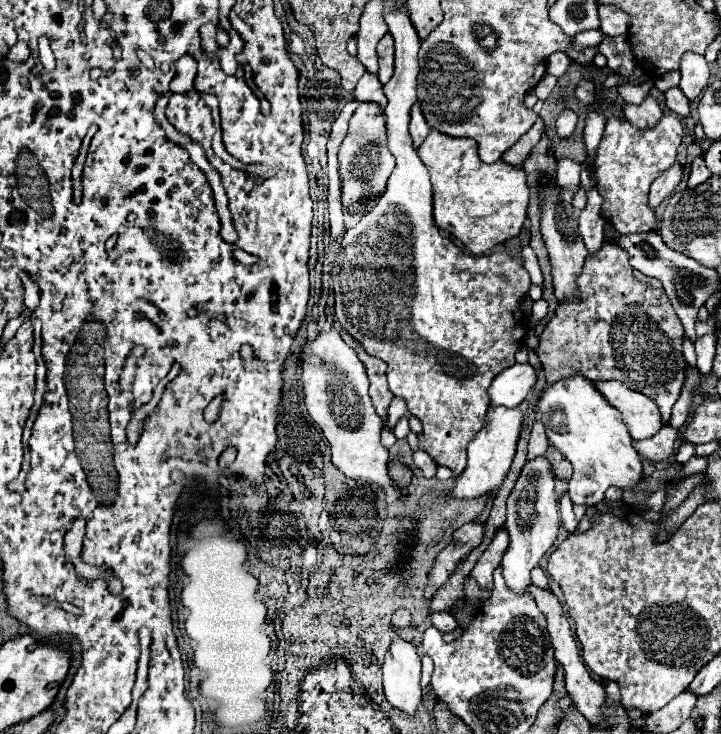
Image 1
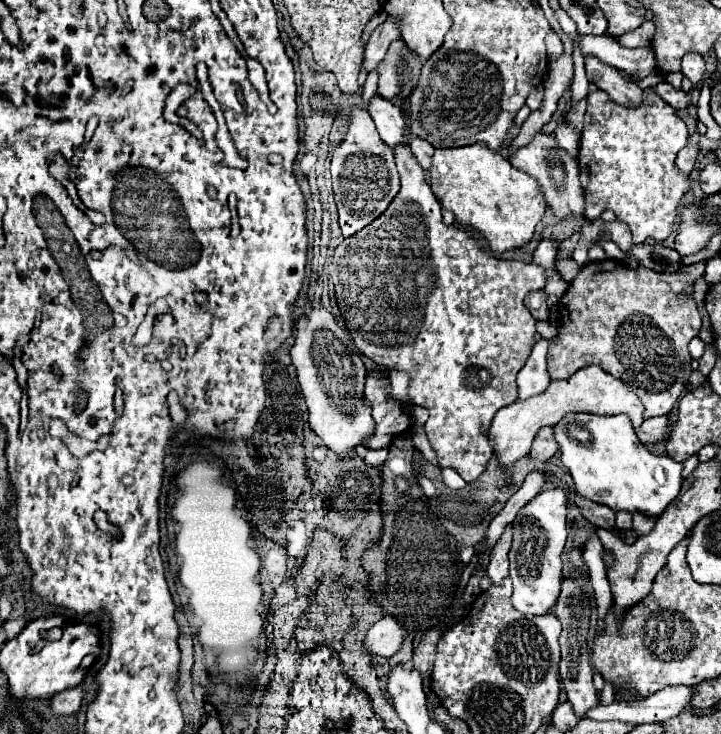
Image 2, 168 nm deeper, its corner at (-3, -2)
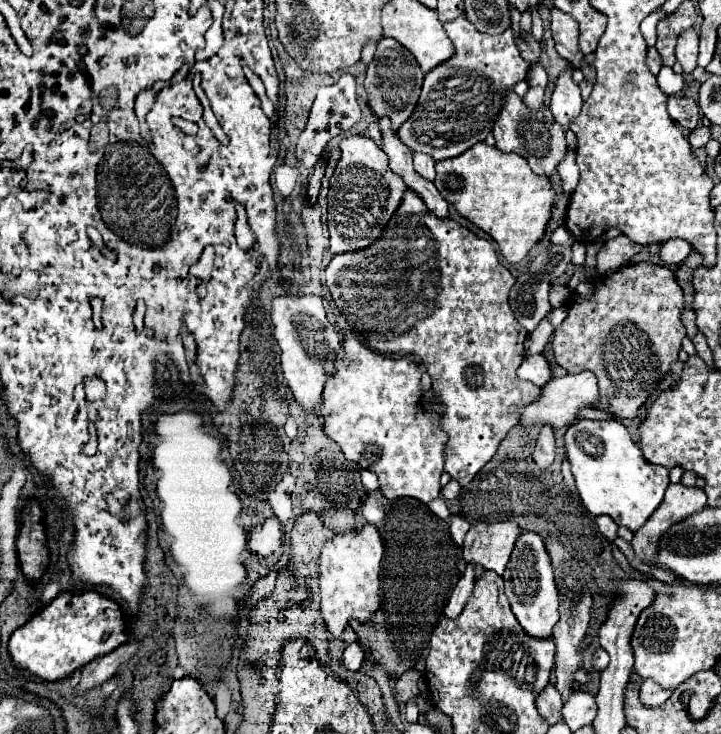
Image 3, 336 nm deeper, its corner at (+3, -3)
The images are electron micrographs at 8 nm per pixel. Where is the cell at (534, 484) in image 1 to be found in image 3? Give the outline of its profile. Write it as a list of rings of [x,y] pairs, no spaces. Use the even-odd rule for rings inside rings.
[[[524,529],[520,533],[502,579],[512,613],[516,615],[524,631],[528,631],[528,635],[532,637],[550,637],[558,615],[558,589],[554,581],[550,553],[546,549],[544,539],[536,531]]]

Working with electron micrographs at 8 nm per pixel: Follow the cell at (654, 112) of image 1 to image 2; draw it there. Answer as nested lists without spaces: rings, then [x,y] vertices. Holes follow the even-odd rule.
[[[584,58],[588,80],[592,80],[600,90],[606,90],[610,98],[622,106],[640,106],[642,102],[642,88],[626,80],[620,70],[598,62],[598,58]]]

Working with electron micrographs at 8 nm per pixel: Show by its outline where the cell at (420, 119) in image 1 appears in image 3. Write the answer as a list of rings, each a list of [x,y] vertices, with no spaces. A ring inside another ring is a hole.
[[[414,153],[414,169],[418,175],[422,175],[424,179],[428,181],[434,181],[434,159],[430,159],[430,155],[424,155],[424,153]]]

